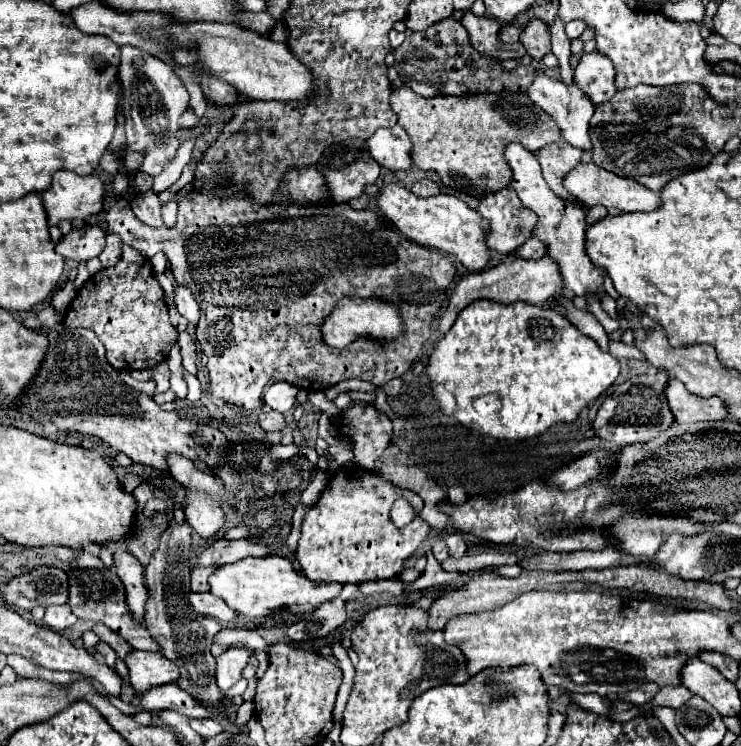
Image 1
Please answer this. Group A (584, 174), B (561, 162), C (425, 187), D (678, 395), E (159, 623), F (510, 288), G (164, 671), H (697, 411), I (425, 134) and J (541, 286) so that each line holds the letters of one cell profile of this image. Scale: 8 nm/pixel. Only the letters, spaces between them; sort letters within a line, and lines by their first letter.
A
B
C
D H
E
F J
G
I

